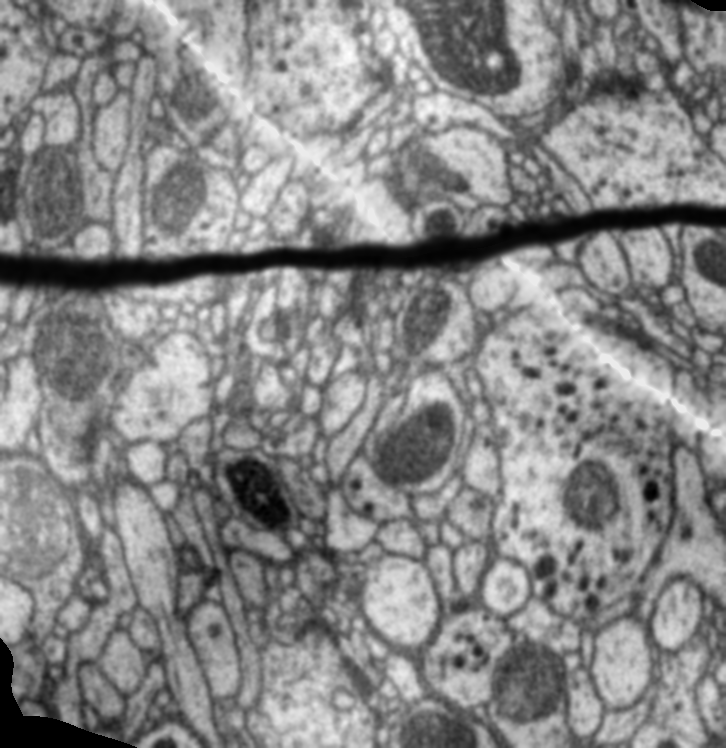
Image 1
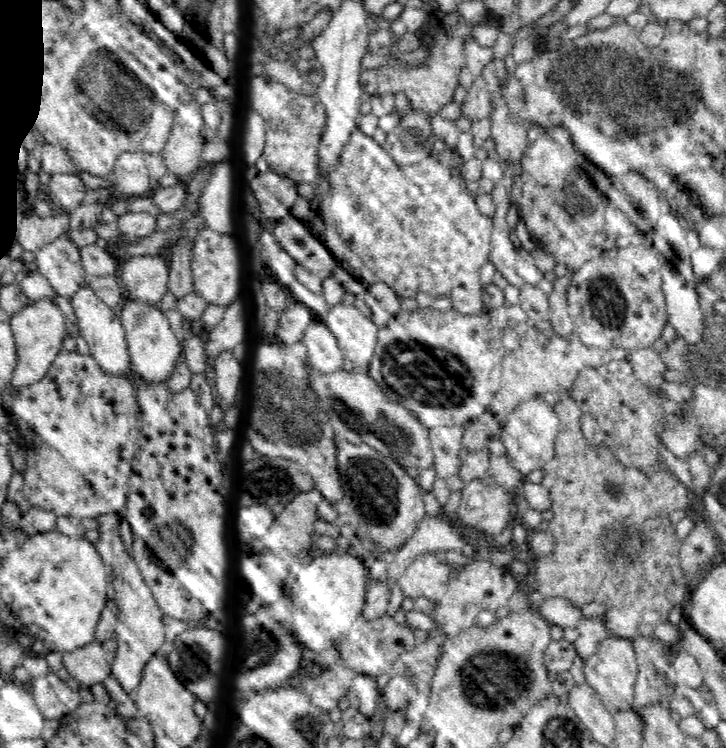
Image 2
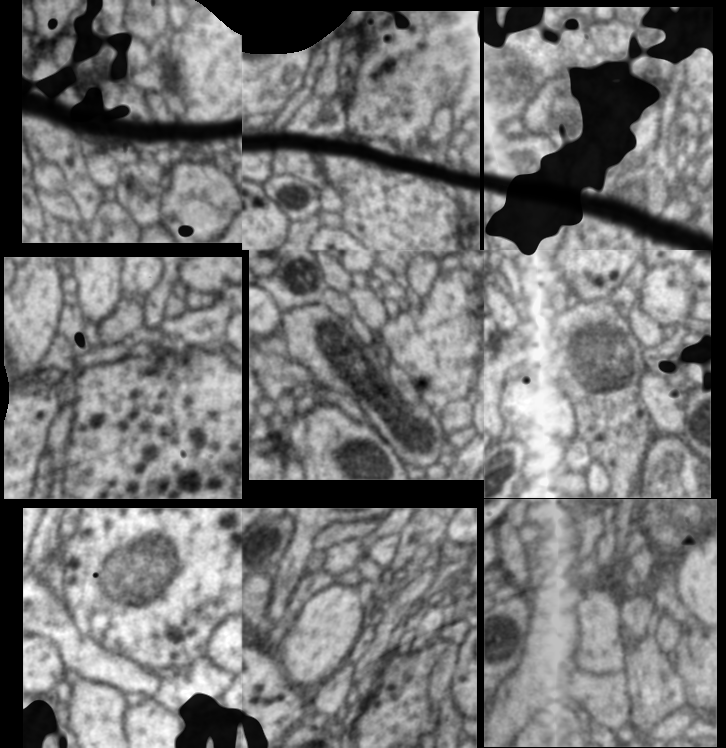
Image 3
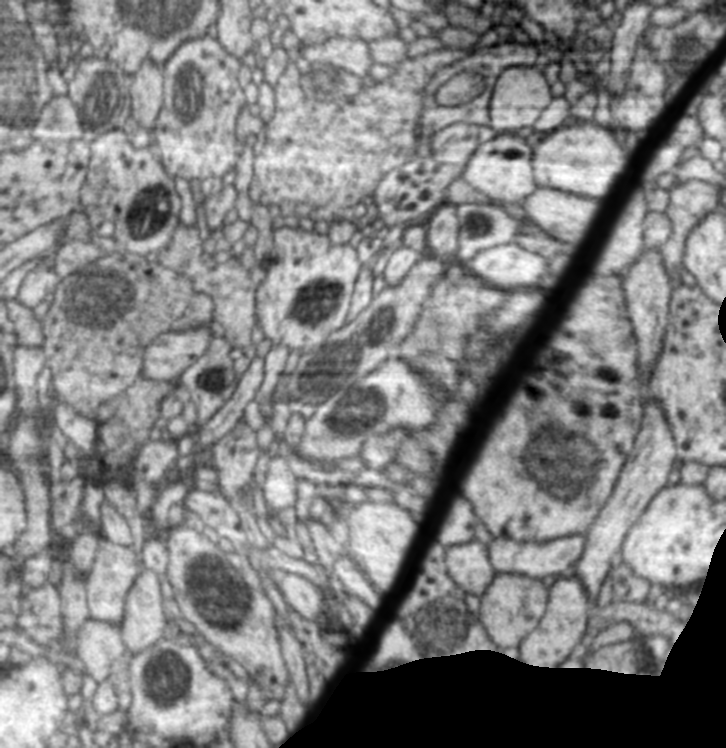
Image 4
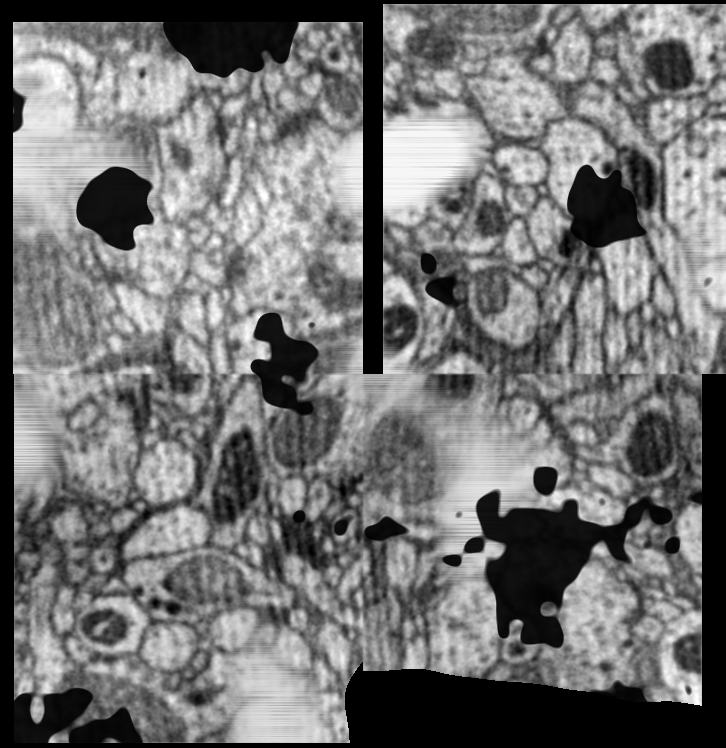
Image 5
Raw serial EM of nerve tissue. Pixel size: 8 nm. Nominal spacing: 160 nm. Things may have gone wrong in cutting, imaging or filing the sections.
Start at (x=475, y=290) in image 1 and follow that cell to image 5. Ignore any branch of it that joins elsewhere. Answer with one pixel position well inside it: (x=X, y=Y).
(x=170, y=644)

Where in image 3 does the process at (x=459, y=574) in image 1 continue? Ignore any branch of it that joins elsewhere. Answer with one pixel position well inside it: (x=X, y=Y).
(x=250, y=597)

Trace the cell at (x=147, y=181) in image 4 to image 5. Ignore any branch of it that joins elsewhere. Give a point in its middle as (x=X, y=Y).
(x=150, y=253)

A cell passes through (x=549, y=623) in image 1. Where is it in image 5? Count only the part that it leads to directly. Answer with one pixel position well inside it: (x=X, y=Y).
(x=516, y=245)

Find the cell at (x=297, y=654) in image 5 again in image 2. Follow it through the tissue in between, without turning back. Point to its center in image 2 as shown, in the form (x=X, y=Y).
(x=144, y=279)

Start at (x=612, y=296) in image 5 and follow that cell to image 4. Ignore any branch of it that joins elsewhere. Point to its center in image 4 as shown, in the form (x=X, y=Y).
(x=645, y=473)

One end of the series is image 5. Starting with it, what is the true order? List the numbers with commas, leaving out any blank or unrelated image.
5, 2, 4, 3, 1

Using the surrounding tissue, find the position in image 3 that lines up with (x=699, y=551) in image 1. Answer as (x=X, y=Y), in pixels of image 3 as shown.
(x=27, y=622)

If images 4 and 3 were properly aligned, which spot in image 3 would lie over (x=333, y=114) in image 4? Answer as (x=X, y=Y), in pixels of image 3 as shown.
(x=392, y=183)

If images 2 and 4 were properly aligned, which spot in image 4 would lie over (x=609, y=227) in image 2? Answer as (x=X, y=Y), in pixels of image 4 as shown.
(x=163, y=137)

